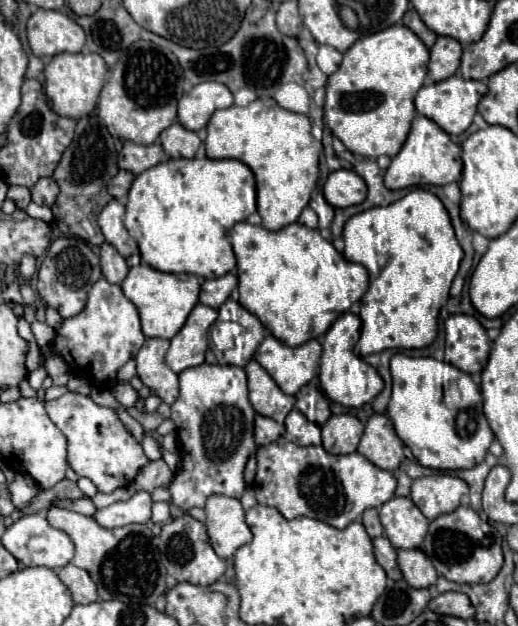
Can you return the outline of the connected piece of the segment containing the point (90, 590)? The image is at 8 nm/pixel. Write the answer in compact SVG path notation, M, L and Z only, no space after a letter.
M67 564L63 568L57 568L55 574L71 590L75 604L91 604L97 600L97 586L85 570L77 568L75 564Z

